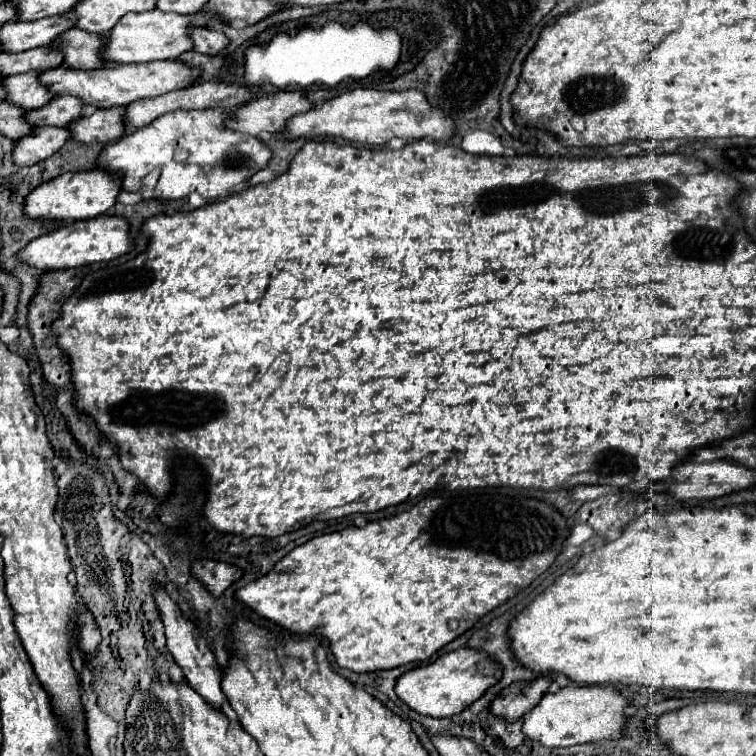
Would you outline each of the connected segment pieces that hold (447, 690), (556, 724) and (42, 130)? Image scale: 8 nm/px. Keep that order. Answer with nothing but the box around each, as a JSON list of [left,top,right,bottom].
[[395,649,501,717],[523,687,627,747],[15,127,69,167]]

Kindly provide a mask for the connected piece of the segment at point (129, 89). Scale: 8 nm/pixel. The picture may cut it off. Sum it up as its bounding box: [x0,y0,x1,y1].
[37,61,199,109]

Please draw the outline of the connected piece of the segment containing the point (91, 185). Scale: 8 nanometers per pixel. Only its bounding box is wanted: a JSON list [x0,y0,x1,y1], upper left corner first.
[23,169,121,221]

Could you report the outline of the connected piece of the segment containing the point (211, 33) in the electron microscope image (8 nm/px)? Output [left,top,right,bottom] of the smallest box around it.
[189,25,227,55]

